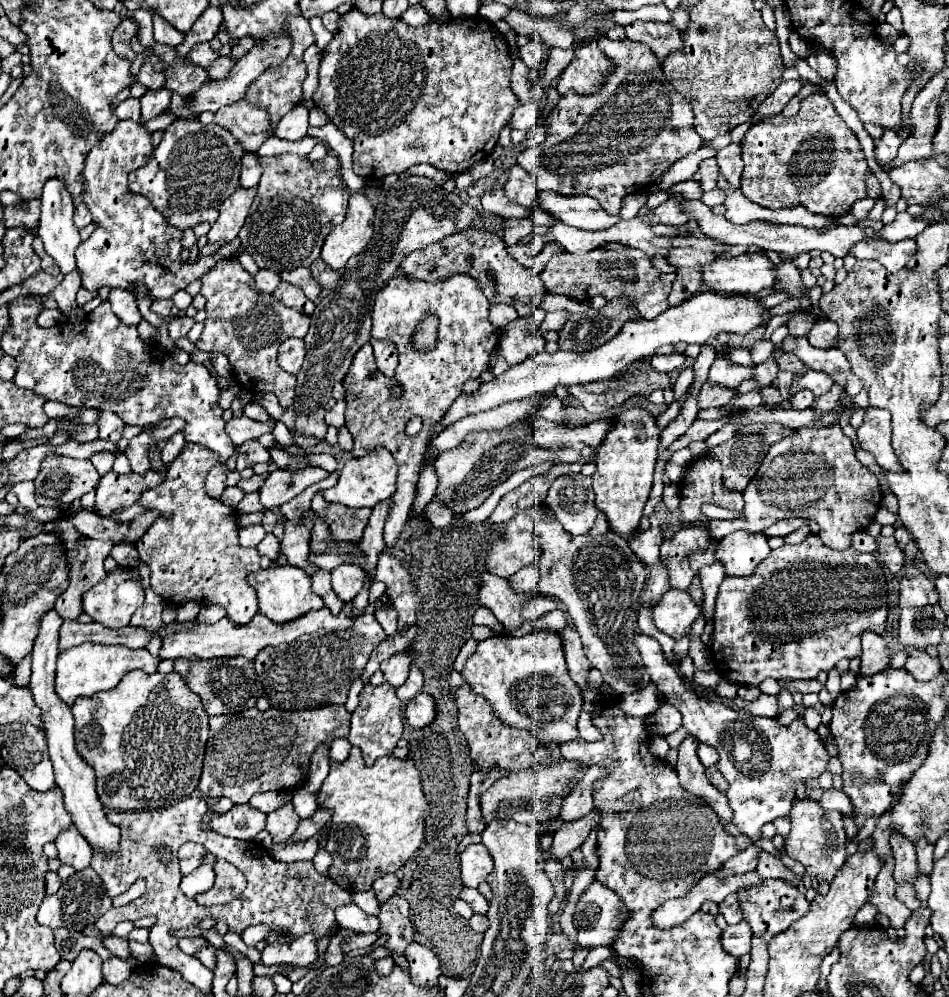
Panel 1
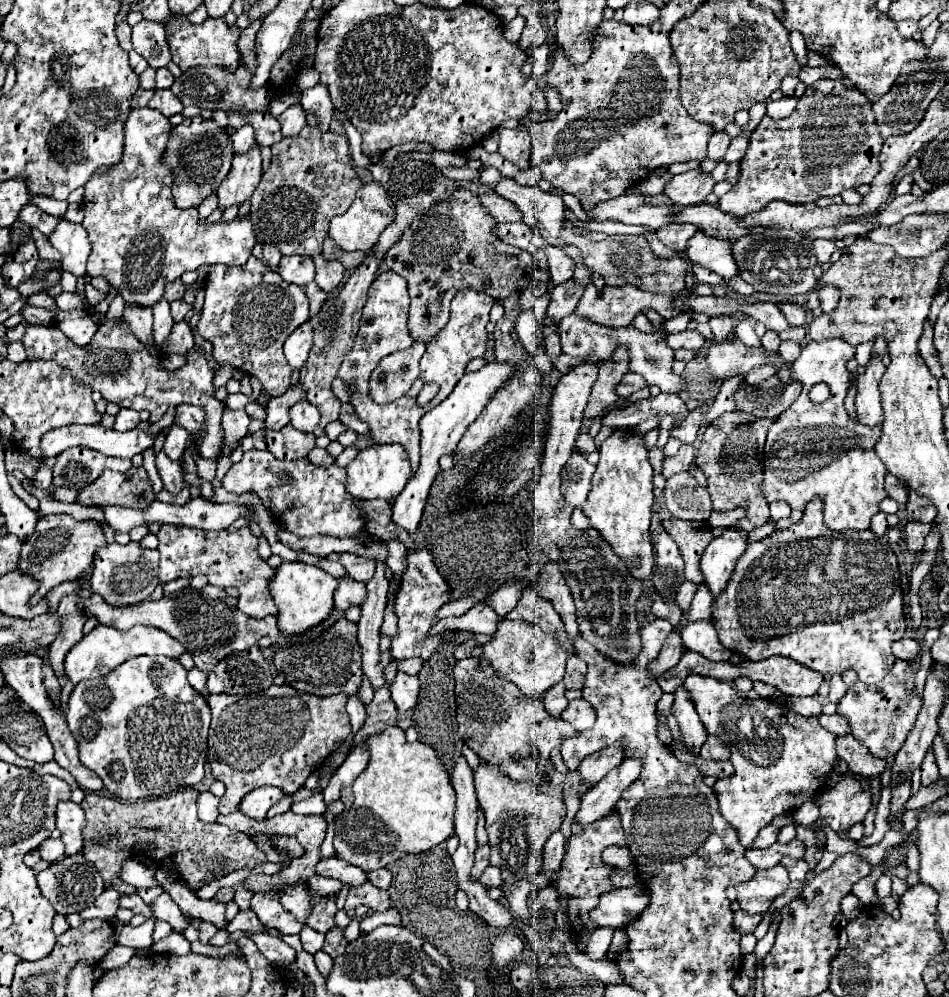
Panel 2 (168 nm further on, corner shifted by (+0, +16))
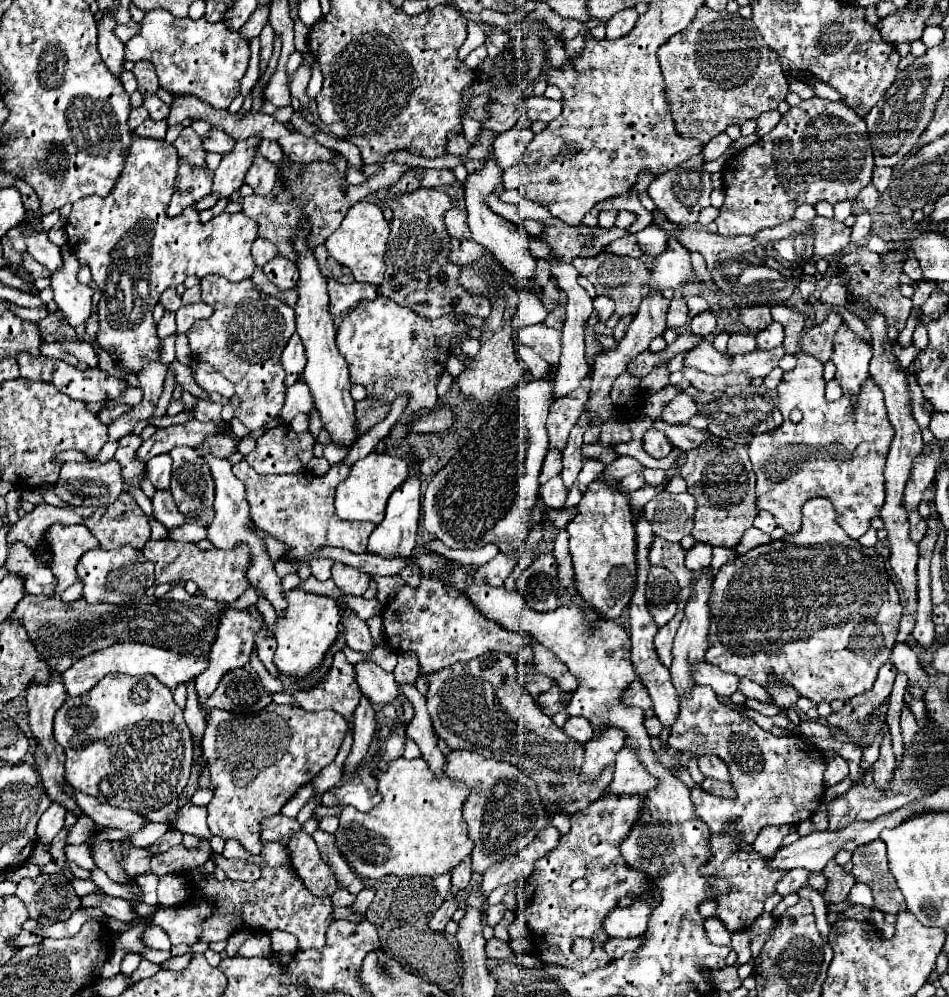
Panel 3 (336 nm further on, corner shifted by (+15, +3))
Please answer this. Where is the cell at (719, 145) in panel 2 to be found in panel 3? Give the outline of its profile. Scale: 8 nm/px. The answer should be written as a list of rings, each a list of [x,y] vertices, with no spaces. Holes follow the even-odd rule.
[[[721,133],[721,135],[717,135],[717,137],[713,137],[705,147],[703,147],[703,157],[705,157],[705,161],[715,161],[715,159],[719,159],[725,151],[727,151],[727,147],[731,145],[733,141],[729,139],[729,135],[727,133]]]

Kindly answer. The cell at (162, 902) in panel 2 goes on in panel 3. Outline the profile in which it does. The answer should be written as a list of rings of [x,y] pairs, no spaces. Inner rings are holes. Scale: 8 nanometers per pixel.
[[[91,893],[91,895],[79,897],[79,899],[81,899],[81,907],[99,907],[107,917],[121,919],[121,921],[137,919],[137,913],[129,909],[129,901],[125,901],[125,899],[115,899],[105,893],[101,893],[99,897],[97,897],[97,893]]]

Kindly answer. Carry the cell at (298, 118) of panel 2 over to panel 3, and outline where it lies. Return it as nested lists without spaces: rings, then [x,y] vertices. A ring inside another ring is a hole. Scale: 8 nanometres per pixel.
[[[261,141],[261,145],[259,145],[259,153],[261,153],[261,157],[265,157],[267,161],[271,161],[271,163],[279,163],[281,159],[283,159],[283,153],[281,153],[281,147],[279,147],[279,143],[275,143],[275,141]]]

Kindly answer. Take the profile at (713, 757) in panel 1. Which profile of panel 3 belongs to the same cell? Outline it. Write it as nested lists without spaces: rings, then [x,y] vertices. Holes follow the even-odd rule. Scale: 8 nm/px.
[[[701,755],[699,757],[699,769],[705,777],[729,783],[729,769],[717,755]]]

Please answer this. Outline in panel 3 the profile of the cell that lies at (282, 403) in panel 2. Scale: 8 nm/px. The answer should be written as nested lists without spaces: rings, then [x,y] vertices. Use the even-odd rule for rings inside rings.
[[[297,381],[295,385],[291,385],[287,389],[287,397],[285,397],[285,405],[281,409],[281,417],[285,423],[293,421],[293,417],[297,413],[309,413],[313,409],[313,395],[309,393],[309,387],[305,385],[305,381]]]

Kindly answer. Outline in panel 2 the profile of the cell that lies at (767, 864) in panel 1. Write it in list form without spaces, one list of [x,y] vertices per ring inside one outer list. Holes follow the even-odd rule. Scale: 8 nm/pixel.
[[[784,856],[784,860],[780,860],[780,864],[788,870],[790,880],[808,880],[808,862],[806,860],[798,860],[792,856]]]

